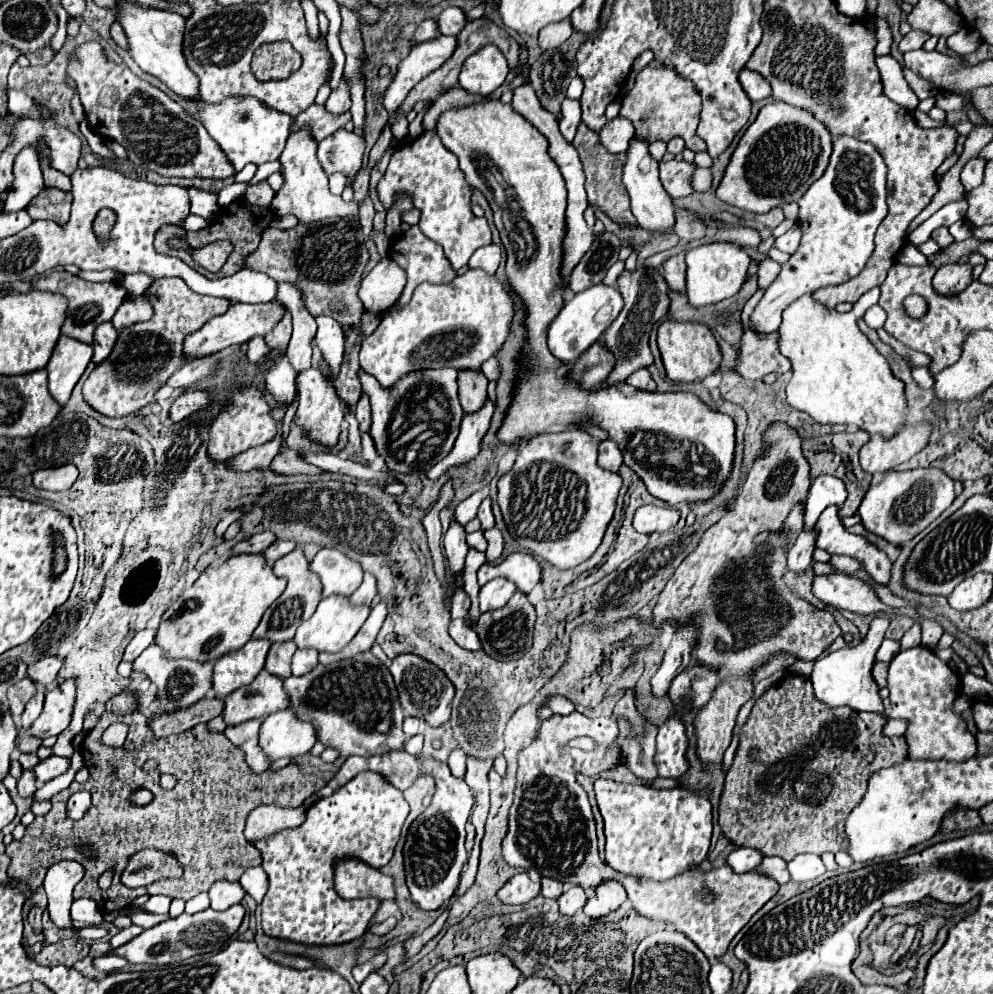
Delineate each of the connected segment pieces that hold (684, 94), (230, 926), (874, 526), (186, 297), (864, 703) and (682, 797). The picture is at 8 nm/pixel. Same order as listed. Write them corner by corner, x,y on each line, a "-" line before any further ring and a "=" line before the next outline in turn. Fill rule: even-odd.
652,61
638,75
634,89
622,99
620,115
628,117
636,127
636,137
648,137
648,141
670,141
680,135
686,141
686,147
692,151
706,149
704,141
698,137
698,115
700,115
700,95
690,81
684,81
674,69
664,63
=
240,903
232,905
226,911
214,911
214,909
204,909
200,913
188,915
182,913
180,917
166,919
160,925
154,925
140,933
136,939
124,943
122,947
116,947
110,951
110,955
124,957
128,963
148,963
148,965
168,965
176,961
184,961
194,955
204,955
204,953
214,953
220,951
230,937
238,931
240,923
244,919
244,907
=
940,469
888,471
880,483
872,483
858,509
862,525
894,545
902,545
926,529
956,499
954,481
=
178,277
154,281
142,297
152,305
154,315
148,321
124,327
118,333
112,353
100,365
96,365
96,369
84,381
84,399
96,411
108,417
124,417
152,403
156,391
182,365
186,365
188,359
186,353
182,353
184,339
212,317
222,315
232,305
232,301
228,299
194,293
=
876,617
870,623
870,631
868,635
856,645
856,647
848,647
848,649
840,649
834,651
826,657
816,659
814,671
810,675
812,685
814,685
814,695
818,701
824,701
830,707
850,707
850,709
858,709
858,711
876,711
876,713
884,713
884,705
882,699
878,695
878,685
872,679
872,667
876,661
876,651
884,639
884,631
888,629
888,619
886,617
=
596,779
594,791
604,819
606,863
618,873
666,881
706,859
712,837
712,805
704,797
680,789
658,791
610,779

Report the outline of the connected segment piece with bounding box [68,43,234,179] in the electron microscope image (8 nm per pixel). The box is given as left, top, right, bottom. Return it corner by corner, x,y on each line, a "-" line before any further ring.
84,43
82,47
78,47
68,73
76,81
80,101
86,109
86,119
88,119
90,127
102,137
108,137
112,141
116,139
126,149
130,163
156,171
160,175
168,175
168,177
226,179
226,177
234,175
234,165
228,161
228,157
220,149
220,145
206,133
206,129
204,129
204,125
200,125
200,121
190,117
184,111
184,107
180,107
164,91
160,91
158,87
152,87
148,81
136,77
124,63
116,65
116,63
106,61
104,51
98,43

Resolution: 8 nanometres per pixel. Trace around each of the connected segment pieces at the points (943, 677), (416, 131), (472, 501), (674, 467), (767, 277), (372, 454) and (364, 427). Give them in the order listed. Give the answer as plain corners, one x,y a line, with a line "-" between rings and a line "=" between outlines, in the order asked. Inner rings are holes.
912,647
908,651
900,651
890,661
888,689
892,701
890,717
910,721
904,733
908,741
908,759
944,759
958,763
976,755
976,739
966,733
966,723
960,719
960,715
948,709
960,695
960,677
942,659
938,659
932,649
=
430,101
430,103
428,103
428,107
426,107
424,111
420,111
420,113
416,115
416,119
414,119
412,123
410,123
410,127
408,127
408,129
410,129
410,133
408,133
408,137
412,137
412,139
416,139
416,137
418,137
418,135
420,135
422,131
424,131
424,129
422,129
422,119
424,119
424,115
426,115
426,111
428,111
428,109
432,107
432,105
434,105
434,101
=
475,492
464,501
462,501
455,509
455,517
457,521
466,525
477,515
479,505
485,496
481,492
=
500,101
450,109
440,115
438,129
444,145
448,145
452,153
456,153
468,185
478,187
488,199
490,209
494,211
494,223
500,231
500,239
508,257
506,279
514,293
522,299
526,309
526,347
516,387
512,391
512,403
506,411
502,427
498,429
500,443
522,447
524,441
546,433
554,425
560,425
564,429
578,425
596,425
604,429
608,433
608,439
612,439
620,447
624,455
624,465
634,469
634,473
644,481
644,485
656,499
662,499
668,505
678,505
708,501
716,497
724,481
728,481
734,463
736,423
732,421
732,417
714,411
694,393
648,393
628,383
614,383
600,389
584,389
576,379
568,375
568,371
558,371
564,365
560,365
560,361
550,353
546,345
546,335
552,319
558,317
564,307
564,293
568,289
562,277
566,239
566,185
558,165
548,155
548,139
534,125
524,121
524,117
514,113
510,105
504,105
-
524,361
532,363
534,369
526,369
=
769,257
761,261
758,270
758,288
766,290
769,286
763,286
763,284
771,284
772,281
774,281
774,279
777,277
775,274
778,274
780,269
780,264
774,262
=
369,432
361,434
362,453
361,456
369,463
373,462
377,457
374,441
=
362,393
362,397
354,405
354,413
360,423
360,431
368,431
370,429
370,397
366,393

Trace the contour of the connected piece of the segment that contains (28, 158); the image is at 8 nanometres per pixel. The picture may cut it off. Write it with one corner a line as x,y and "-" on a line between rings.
26,145
14,161
14,185
4,201
4,211
26,207
42,187
44,181
38,163
38,151
34,145

